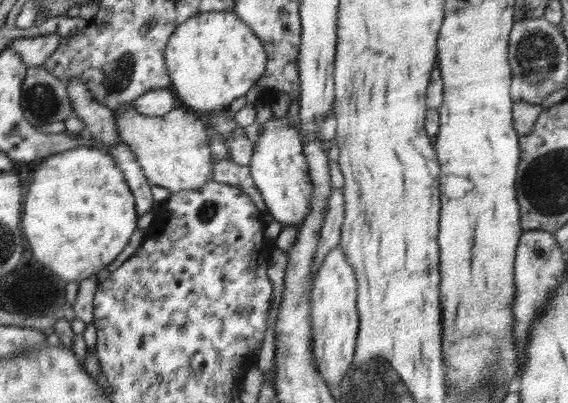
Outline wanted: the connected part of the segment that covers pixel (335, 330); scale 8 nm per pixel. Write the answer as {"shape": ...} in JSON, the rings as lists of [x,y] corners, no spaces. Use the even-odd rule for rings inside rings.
{"shape":[[[338,243],[327,253],[314,278],[311,292],[311,351],[313,361],[317,365],[319,375],[327,385],[334,387],[350,370],[351,361],[359,332],[359,313],[357,313],[357,277],[349,259],[343,253],[343,247]]]}

